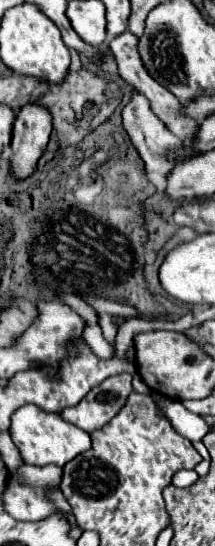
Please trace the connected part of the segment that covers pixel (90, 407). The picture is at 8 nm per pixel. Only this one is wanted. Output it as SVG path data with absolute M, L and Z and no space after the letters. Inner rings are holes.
M132 374L110 376L96 388L92 388L80 404L66 408L62 418L86 432L94 432L110 422L118 410L124 406L128 394L132 392Z

